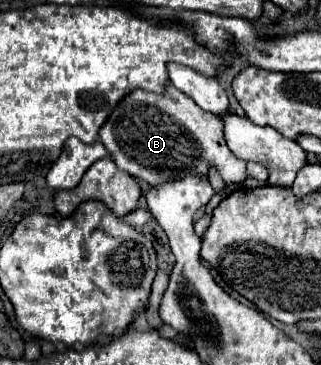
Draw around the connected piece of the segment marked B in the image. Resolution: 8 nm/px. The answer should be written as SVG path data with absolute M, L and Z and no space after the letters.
M167 85L161 95L141 89L129 93L101 127L99 137L109 149L115 165L141 179L145 185L155 187L191 175L209 177L211 167L217 169L227 185L245 185L247 163L229 151L221 117L205 113L191 97L173 85Z

